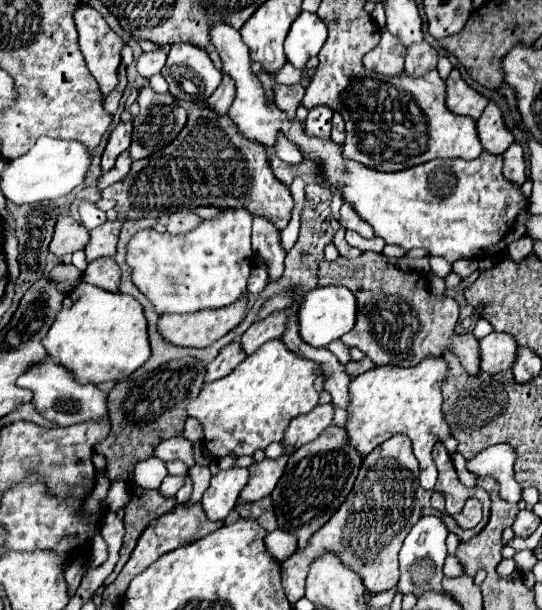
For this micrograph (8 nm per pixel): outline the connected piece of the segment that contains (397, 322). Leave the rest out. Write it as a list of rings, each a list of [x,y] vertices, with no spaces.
[[[364,252],[354,260],[348,258],[338,258],[334,262],[322,260],[320,268],[318,268],[318,284],[326,286],[326,284],[340,284],[346,286],[354,292],[354,296],[358,298],[358,316],[356,316],[356,324],[354,328],[342,336],[340,340],[348,346],[348,348],[358,348],[362,350],[376,366],[414,366],[420,364],[422,360],[426,360],[426,356],[444,356],[444,352],[454,352],[462,364],[462,368],[468,374],[478,374],[478,340],[472,334],[456,334],[454,326],[458,320],[458,304],[456,300],[448,298],[448,296],[432,296],[430,292],[430,282],[428,276],[422,272],[404,272],[398,266],[392,266],[386,262],[386,258],[382,254],[376,252]]]

